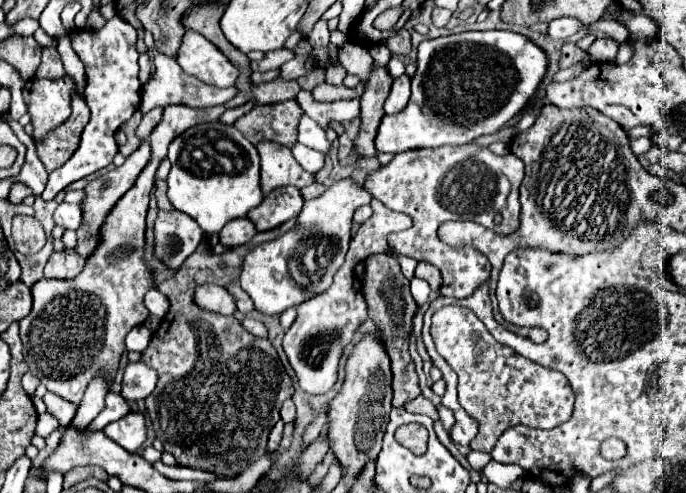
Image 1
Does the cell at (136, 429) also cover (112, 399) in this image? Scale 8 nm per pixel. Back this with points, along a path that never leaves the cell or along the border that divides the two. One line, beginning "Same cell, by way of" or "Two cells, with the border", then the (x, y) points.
Two cells, with the border (103, 431), (103, 429), (108, 424), (110, 424), (110, 422), (118, 421), (120, 420), (120, 418), (124, 418), (124, 416), (131, 414), (132, 410)

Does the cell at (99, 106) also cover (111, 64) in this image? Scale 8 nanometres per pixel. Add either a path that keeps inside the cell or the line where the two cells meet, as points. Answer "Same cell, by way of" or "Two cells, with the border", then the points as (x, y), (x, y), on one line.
Same cell, by way of (100, 101)

